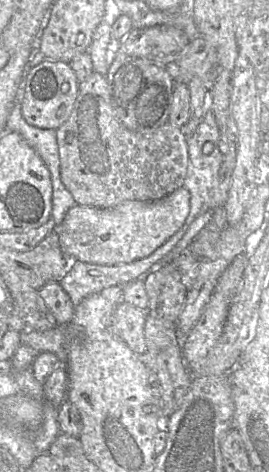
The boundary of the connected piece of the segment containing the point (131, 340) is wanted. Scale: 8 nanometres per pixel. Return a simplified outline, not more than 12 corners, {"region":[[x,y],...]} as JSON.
{"region":[[122,301],[114,336],[138,356],[147,350],[146,311]]}

